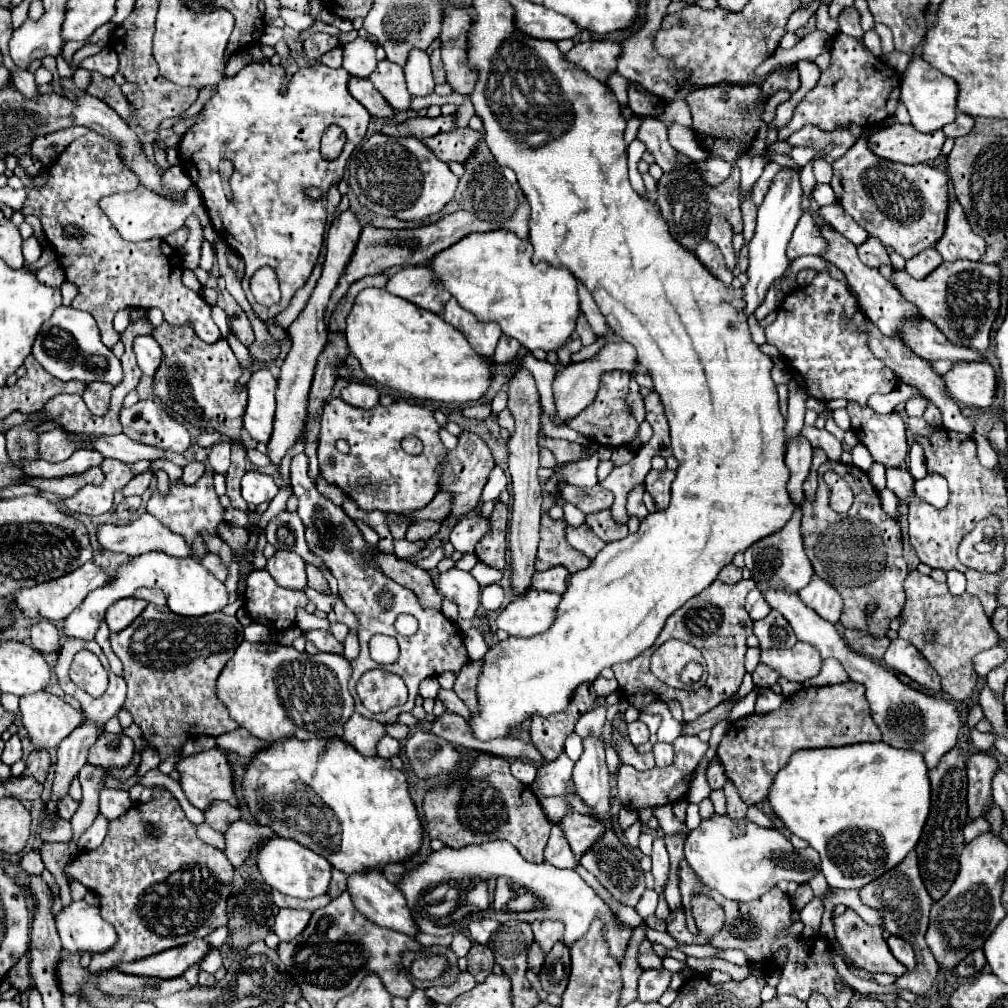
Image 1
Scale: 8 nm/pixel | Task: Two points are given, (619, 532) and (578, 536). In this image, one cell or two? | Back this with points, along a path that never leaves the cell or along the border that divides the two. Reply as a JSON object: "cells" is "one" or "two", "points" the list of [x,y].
{"cells":"two","points":[[585,524],[591,529],[591,532],[594,532],[598,537],[600,537],[600,539],[602,539],[602,541],[605,541],[607,543]]}

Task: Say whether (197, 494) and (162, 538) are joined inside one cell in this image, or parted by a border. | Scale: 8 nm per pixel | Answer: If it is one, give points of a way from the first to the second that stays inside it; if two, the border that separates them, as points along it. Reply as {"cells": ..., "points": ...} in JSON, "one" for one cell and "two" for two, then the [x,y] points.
{"cells":"two","points":[[147,512],[156,517],[170,531],[185,537],[185,540],[193,546],[195,558]]}

